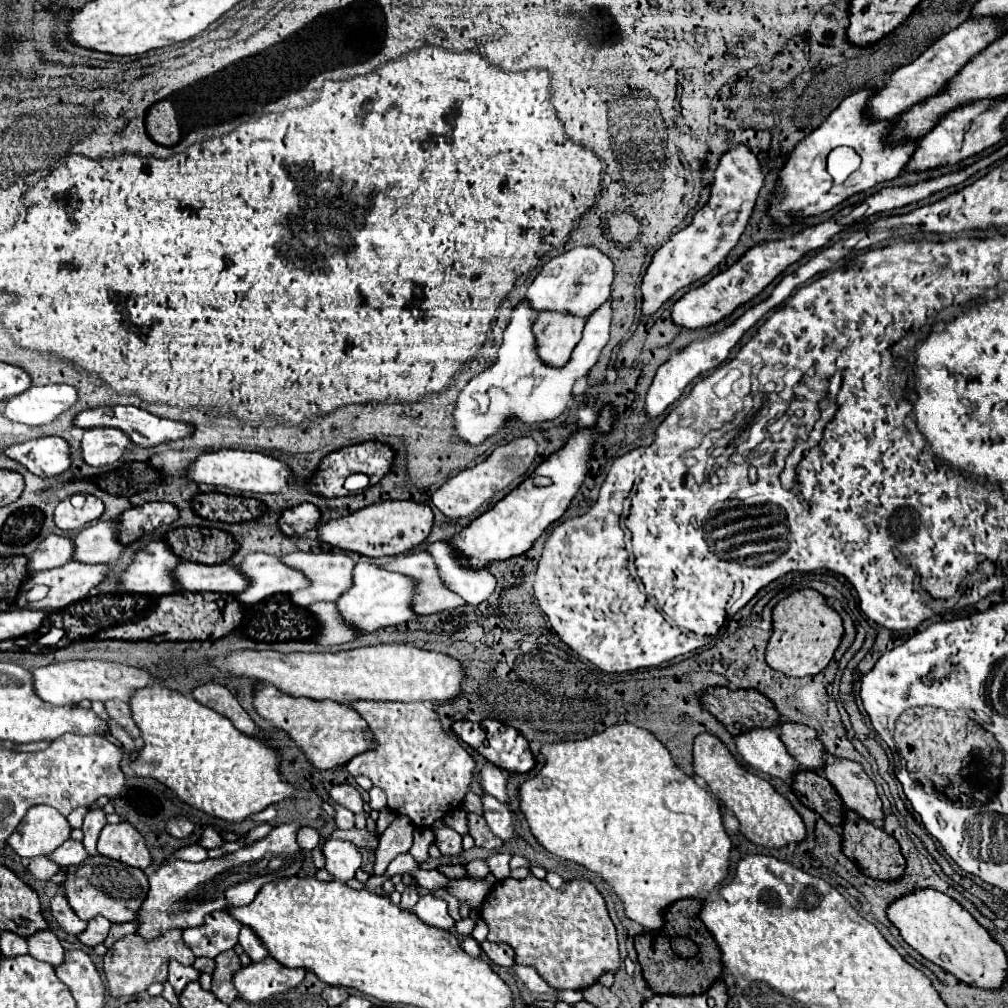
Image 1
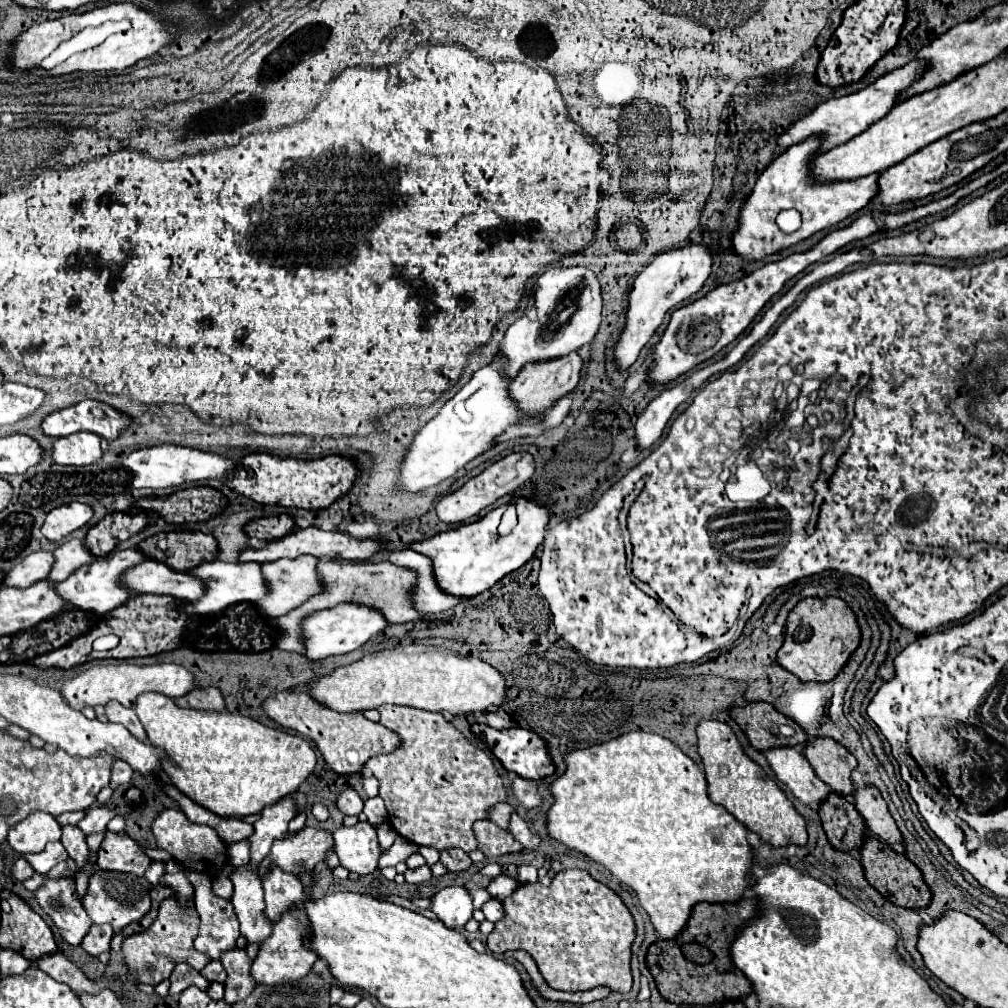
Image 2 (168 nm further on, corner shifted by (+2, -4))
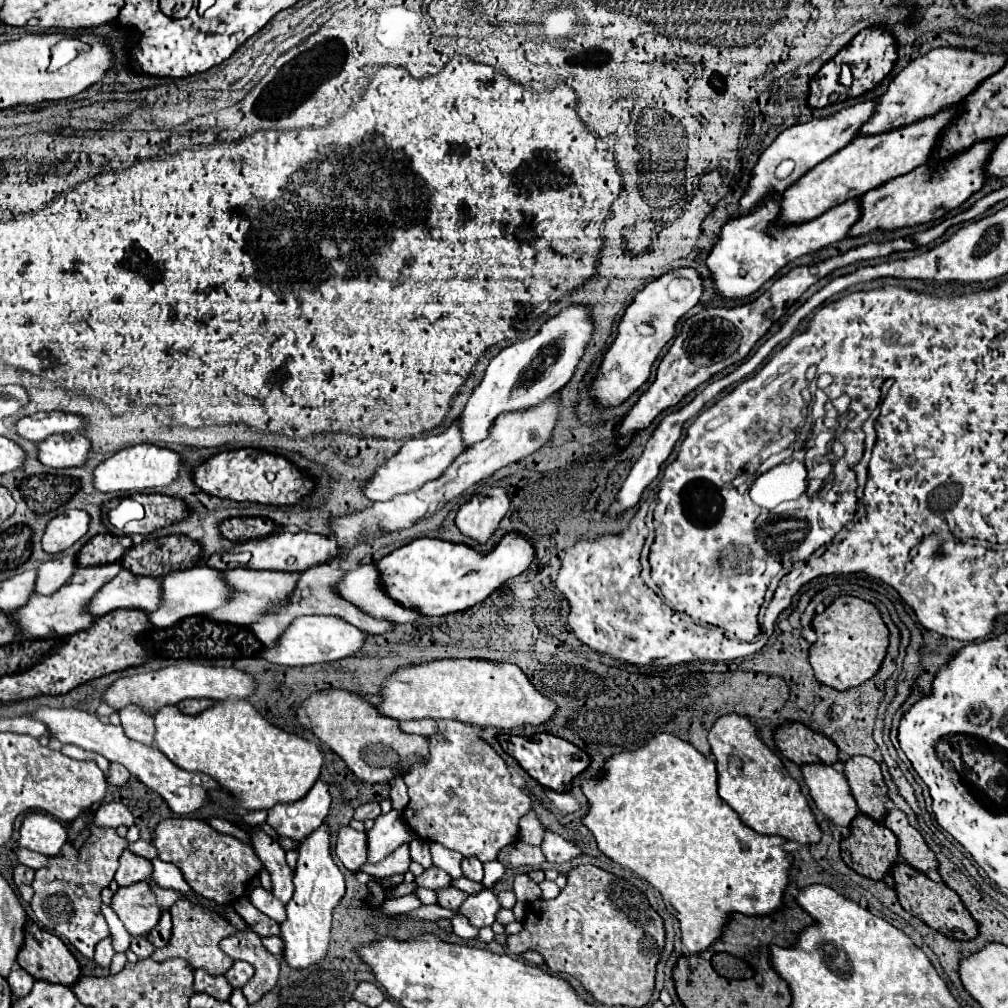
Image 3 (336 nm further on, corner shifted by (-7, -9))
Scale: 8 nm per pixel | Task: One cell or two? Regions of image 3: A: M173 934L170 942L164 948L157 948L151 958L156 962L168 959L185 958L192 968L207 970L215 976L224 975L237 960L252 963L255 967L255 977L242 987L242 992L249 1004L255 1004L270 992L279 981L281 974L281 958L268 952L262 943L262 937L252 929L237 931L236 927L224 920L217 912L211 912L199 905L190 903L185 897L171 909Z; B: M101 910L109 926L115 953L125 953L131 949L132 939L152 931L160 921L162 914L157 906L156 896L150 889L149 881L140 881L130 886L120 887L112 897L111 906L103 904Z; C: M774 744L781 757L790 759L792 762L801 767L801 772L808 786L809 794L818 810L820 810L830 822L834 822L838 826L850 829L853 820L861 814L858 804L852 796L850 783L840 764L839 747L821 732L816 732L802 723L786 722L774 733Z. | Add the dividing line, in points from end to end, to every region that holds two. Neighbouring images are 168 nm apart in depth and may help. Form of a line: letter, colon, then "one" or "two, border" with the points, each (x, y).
A: two, border (237, 933), (226, 937), (220, 943), (221, 949), (235, 960)
B: two, border (111, 906), (111, 909), (132, 938)
C: two, border (837, 766), (834, 764), (809, 763), (801, 767)

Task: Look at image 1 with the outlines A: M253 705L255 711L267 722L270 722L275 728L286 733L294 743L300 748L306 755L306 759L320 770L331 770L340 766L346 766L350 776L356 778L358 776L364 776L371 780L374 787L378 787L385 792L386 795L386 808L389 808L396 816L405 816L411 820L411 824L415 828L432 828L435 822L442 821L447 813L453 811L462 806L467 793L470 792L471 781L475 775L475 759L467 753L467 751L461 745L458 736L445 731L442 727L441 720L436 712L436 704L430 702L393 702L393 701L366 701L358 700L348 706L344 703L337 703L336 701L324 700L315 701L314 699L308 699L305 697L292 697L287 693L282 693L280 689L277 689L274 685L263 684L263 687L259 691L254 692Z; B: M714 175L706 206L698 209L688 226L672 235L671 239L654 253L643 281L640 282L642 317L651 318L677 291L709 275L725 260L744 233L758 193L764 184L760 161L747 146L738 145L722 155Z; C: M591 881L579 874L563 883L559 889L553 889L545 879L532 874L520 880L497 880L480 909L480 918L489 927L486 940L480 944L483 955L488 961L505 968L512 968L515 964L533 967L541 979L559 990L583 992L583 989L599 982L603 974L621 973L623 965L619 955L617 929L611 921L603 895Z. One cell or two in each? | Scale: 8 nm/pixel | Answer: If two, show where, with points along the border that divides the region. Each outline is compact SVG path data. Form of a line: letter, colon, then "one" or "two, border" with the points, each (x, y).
A: two, border (350, 705), (368, 725), (375, 743), (372, 748), (353, 756), (346, 765)
B: one
C: two, border (486, 940), (508, 944), (515, 953), (514, 961), (516, 963)

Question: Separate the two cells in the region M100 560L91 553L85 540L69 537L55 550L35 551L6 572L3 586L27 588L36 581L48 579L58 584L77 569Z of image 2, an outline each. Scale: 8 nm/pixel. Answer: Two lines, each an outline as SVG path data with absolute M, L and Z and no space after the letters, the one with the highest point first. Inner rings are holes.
M69 537L58 544L55 550L52 550L55 557L55 564L46 579L56 581L58 584L65 581L77 569L85 565L92 565L94 561L100 560L94 553L91 553L85 540Z
M52 550L35 551L23 558L13 569L6 572L3 586L27 588L36 581L49 577L55 564Z

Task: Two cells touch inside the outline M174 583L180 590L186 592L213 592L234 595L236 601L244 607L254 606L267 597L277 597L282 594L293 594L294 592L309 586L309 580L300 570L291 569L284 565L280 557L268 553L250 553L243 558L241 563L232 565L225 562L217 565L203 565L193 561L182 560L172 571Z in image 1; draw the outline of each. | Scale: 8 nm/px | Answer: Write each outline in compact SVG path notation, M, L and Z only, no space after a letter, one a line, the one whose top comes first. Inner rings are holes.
M250 553L236 569L247 579L248 588L234 594L236 601L244 607L254 606L267 597L277 597L309 586L309 580L300 570L284 565L280 557L268 553Z
M182 560L172 571L174 583L186 592L213 592L234 595L248 588L247 579L235 565L225 562L203 565Z

